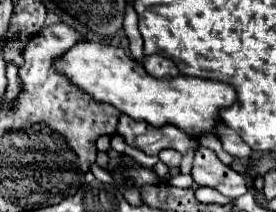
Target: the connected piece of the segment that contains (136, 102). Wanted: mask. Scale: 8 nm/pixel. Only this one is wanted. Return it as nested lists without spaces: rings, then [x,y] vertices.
[[[77,42],[53,60],[53,70],[85,94],[115,106],[121,114],[127,114],[133,120],[143,120],[151,126],[175,124],[195,138],[203,132],[215,132],[219,110],[235,102],[235,88],[225,82],[191,76],[157,80],[151,78],[141,64],[127,56],[123,48],[113,48],[99,42]]]

